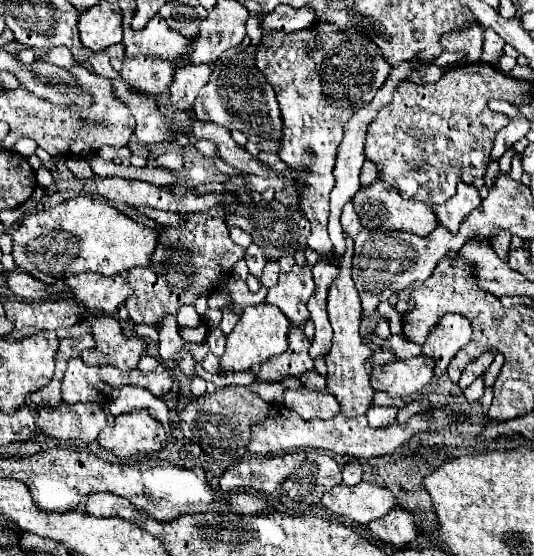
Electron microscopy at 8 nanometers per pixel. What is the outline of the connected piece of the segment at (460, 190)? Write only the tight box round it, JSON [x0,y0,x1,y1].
[434,182,480,234]

